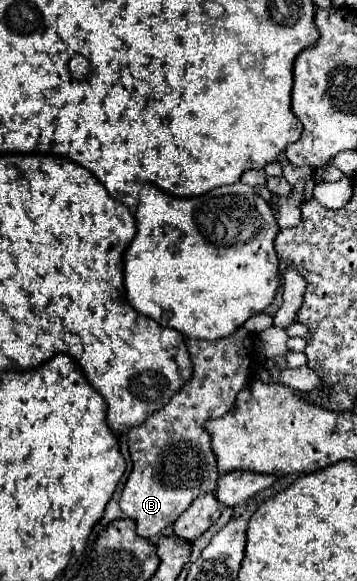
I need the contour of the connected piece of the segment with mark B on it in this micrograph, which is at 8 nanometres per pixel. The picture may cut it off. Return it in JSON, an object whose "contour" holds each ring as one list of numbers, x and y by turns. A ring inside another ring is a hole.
{"contour":[[244,327,218,341,188,339,186,345,194,365,192,379,184,383,164,409,128,431,132,471,120,495,120,509,124,517,136,521,140,537,150,539,158,535,162,529,174,525,198,495,216,491,220,471,204,423,228,413,234,407,236,395,248,385,254,341,254,333]]}

